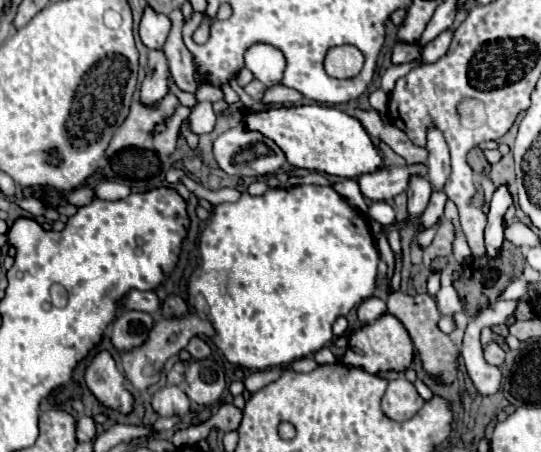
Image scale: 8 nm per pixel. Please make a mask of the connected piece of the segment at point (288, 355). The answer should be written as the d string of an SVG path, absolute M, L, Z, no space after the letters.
M294 185L288 189L268 189L260 197L252 197L248 193L242 193L242 197L236 203L222 203L214 207L214 213L210 221L206 223L202 235L200 235L200 267L194 269L188 281L188 305L190 309L200 317L200 297L208 303L208 321L214 325L214 337L212 343L224 353L224 357L234 363L236 367L250 369L250 371L264 371L268 367L280 367L288 365L294 359L308 357L322 347L326 347L332 341L332 325L338 317L346 317L356 305L360 305L364 299L374 295L376 289L376 265L378 265L378 249L370 231L368 219L350 209L348 203L330 187L330 185Z

